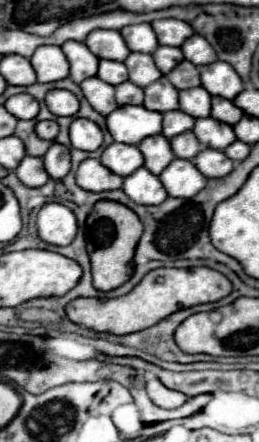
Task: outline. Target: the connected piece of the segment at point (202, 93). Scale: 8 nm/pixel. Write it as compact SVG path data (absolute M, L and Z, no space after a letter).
M202 86L182 90L180 92L180 110L194 118L206 118L206 116L210 116L210 100L212 100L212 96Z

